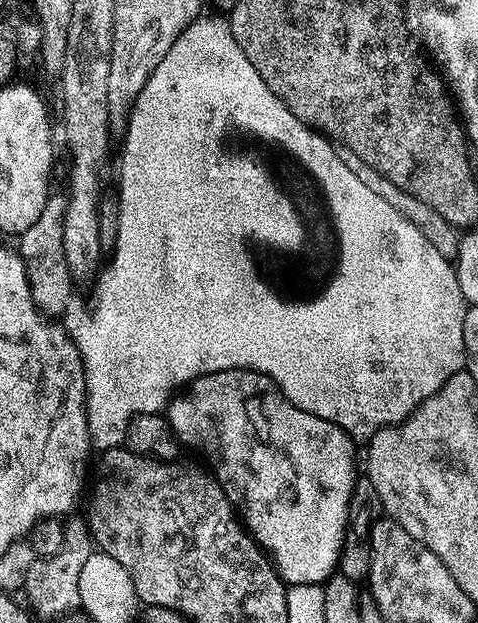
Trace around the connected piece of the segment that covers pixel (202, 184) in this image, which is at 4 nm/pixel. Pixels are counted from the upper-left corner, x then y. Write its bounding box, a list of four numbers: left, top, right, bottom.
[65,16,461,452]

